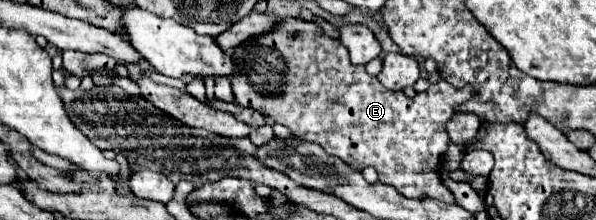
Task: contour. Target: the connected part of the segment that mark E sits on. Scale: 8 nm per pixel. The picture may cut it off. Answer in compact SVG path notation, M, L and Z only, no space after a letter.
M285 17L275 23L271 31L243 41L231 51L231 59L235 67L231 87L239 105L269 115L275 123L289 127L295 137L321 145L329 155L343 159L355 171L363 171L365 167L377 169L379 179L405 197L431 197L443 203L455 201L453 193L441 183L439 167L443 153L451 145L445 125L455 115L455 107L477 97L477 91L471 85L455 89L445 79L439 79L429 87L429 91L417 93L409 99L403 91L385 89L377 77L369 77L363 65L353 65L349 61L349 51L339 39L327 37L321 27L299 17Z

